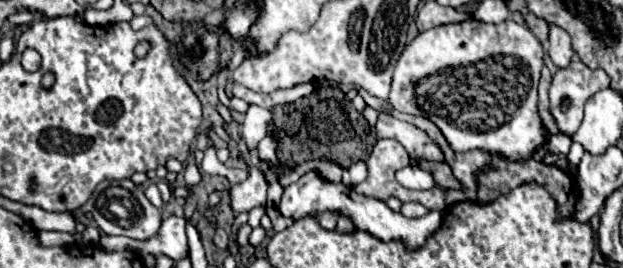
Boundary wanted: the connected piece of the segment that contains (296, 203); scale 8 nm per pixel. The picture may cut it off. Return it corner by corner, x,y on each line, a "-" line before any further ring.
308,172
296,184
290,184
288,188
284,188
278,210
282,216
292,218
292,220
302,220
306,216
318,216
324,212
338,212
340,216
348,216
352,220
354,230
368,232
382,242
402,240
402,244
408,250
422,248
426,244
426,240
442,226
442,216
444,216
444,212
436,210
436,212
428,212
422,218
410,220
410,218
402,216
400,212
391,210
382,200
356,194
352,188
348,188
344,184
330,184
328,180
322,180
316,172

